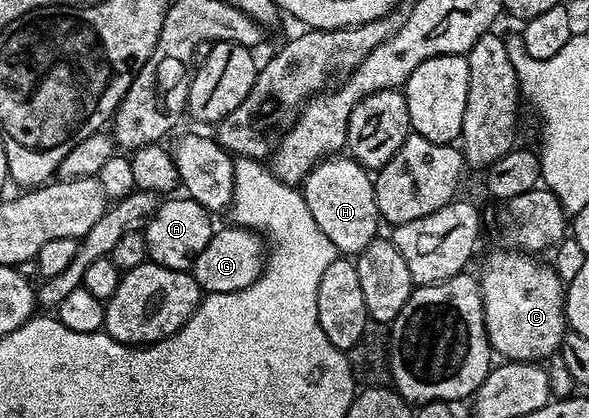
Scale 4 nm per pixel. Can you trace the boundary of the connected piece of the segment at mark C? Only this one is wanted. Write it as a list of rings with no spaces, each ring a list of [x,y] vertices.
[[[514,248],[498,250],[486,258],[482,274],[478,278],[478,287],[484,304],[484,324],[490,341],[491,351],[495,355],[511,362],[538,362],[549,359],[559,353],[562,337],[568,332],[566,324],[566,292],[564,284],[556,276],[553,265],[541,266],[538,258]]]

